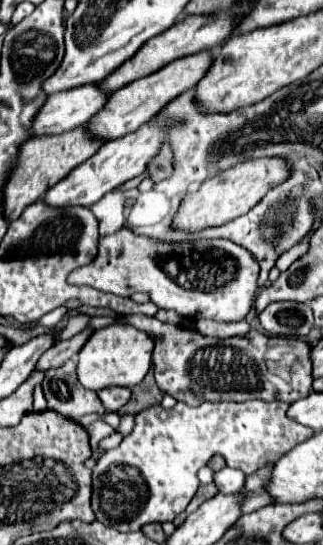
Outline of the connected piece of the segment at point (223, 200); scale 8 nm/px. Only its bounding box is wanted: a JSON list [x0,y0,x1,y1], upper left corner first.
[172,158,290,232]

